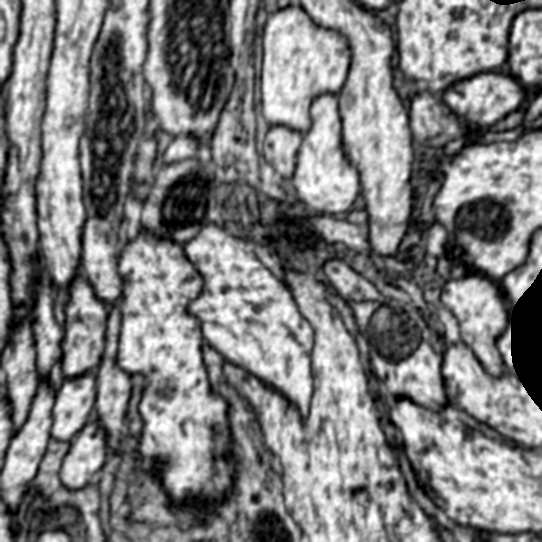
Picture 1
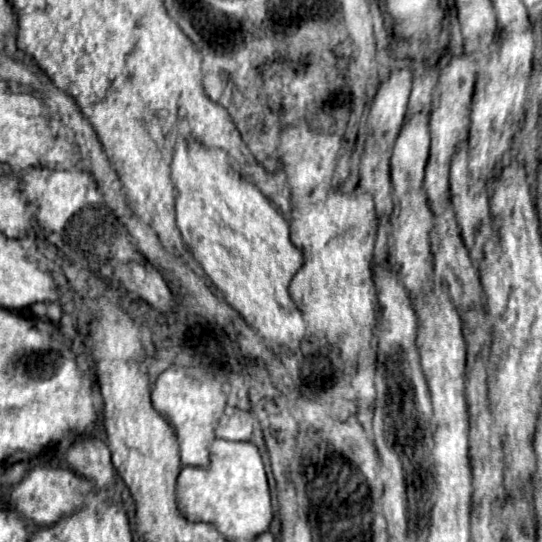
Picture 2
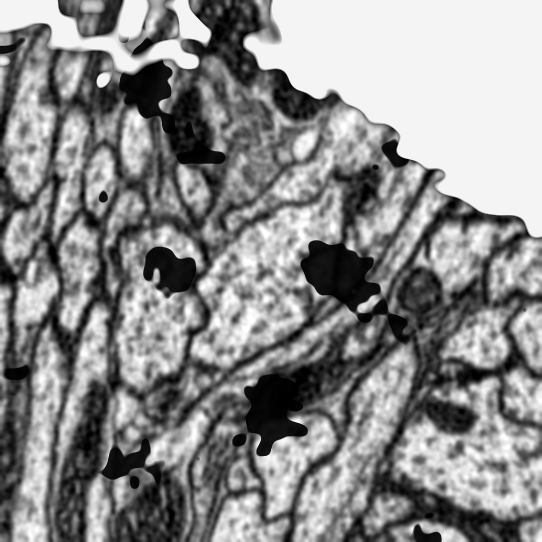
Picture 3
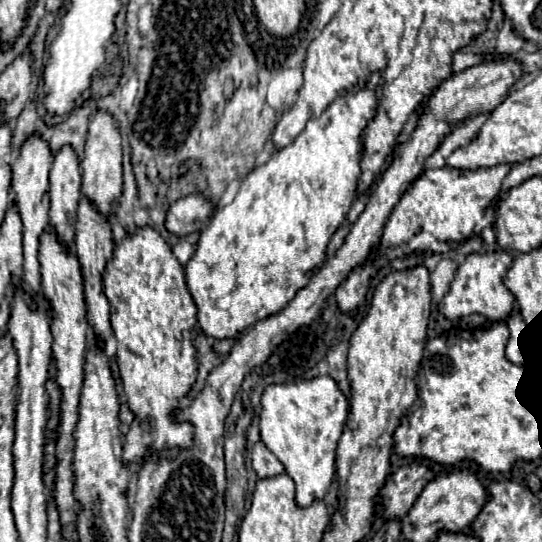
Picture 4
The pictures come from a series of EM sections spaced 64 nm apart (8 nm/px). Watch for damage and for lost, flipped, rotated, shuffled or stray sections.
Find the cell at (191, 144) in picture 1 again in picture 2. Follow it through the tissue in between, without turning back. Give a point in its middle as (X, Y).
(343, 408)

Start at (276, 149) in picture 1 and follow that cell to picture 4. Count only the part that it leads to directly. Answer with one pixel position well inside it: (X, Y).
(265, 464)

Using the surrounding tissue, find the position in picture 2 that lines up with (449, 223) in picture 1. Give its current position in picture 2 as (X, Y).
(60, 359)

